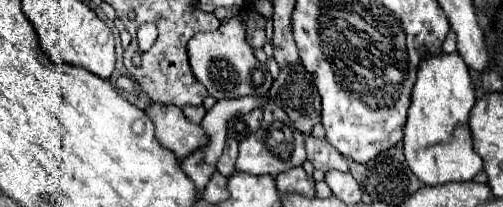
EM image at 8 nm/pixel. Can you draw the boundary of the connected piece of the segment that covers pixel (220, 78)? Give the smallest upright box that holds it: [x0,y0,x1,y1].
[187,18,273,100]

